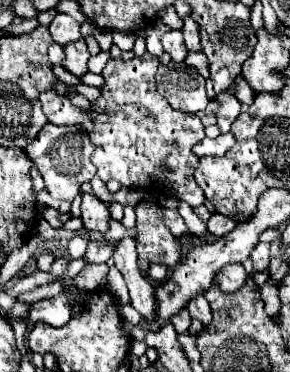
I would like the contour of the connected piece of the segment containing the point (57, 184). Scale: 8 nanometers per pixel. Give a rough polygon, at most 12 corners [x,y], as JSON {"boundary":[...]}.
{"boundary":[[49,122],[25,152],[53,198],[97,172],[85,130]]}

